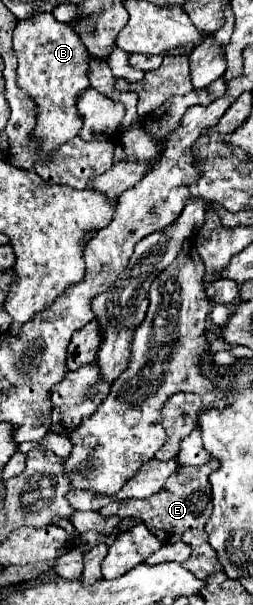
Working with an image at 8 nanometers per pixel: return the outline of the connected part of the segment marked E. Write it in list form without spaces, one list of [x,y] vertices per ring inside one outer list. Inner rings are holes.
[[[210,458],[202,466],[180,466],[168,482],[162,486],[162,490],[146,500],[136,500],[128,498],[122,502],[112,502],[100,510],[100,514],[118,514],[118,516],[138,516],[142,518],[144,526],[154,532],[162,544],[172,544],[172,542],[186,542],[192,548],[192,556],[184,562],[186,568],[200,580],[204,580],[208,574],[220,572],[222,566],[216,558],[216,550],[208,544],[208,534],[204,530],[206,522],[210,520],[212,514],[212,488],[208,482],[208,474],[216,470],[220,462],[216,458]]]

